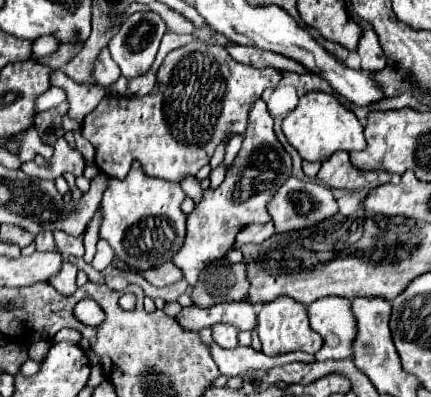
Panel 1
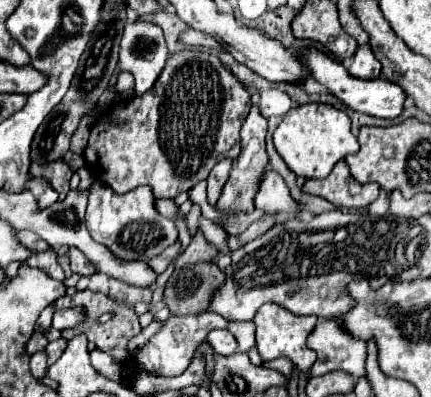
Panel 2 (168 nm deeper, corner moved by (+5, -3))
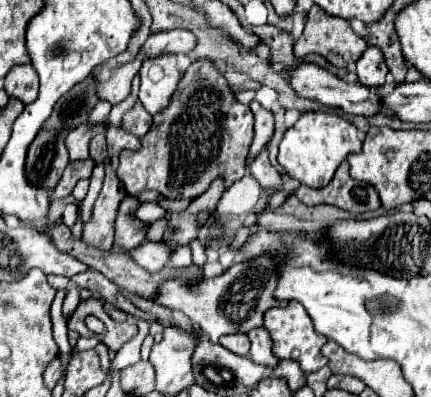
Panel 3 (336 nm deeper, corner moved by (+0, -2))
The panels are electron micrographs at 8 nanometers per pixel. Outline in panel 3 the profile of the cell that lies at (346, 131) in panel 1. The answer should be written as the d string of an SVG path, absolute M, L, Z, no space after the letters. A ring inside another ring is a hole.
M302 112L298 122L286 130L280 142L278 162L300 184L306 184L310 188L322 188L332 180L340 162L350 152L360 152L360 150L362 142L358 138L356 126L344 120L342 116L332 112Z

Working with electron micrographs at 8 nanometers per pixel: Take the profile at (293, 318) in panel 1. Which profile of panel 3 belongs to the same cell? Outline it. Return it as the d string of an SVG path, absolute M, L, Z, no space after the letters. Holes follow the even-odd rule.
M290 302L286 308L270 308L264 314L264 326L272 336L272 342L274 342L272 352L276 358L296 360L304 374L318 372L326 364L326 358L320 354L320 348L326 344L328 338L322 338L322 334L314 330L314 322L310 314L306 314L306 310L302 310L298 302Z

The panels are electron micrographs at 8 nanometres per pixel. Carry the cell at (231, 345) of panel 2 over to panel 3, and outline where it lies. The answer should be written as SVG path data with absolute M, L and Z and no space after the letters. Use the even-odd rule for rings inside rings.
M226 334L220 338L220 344L238 356L248 356L250 340L246 334Z

